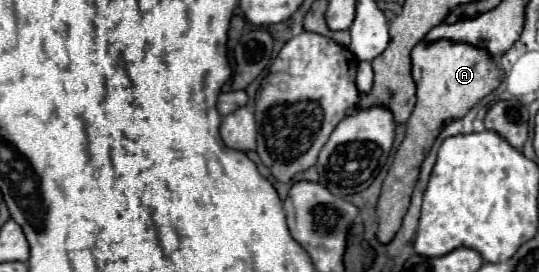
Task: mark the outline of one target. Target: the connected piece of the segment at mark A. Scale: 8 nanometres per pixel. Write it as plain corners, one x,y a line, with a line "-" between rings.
438,39
430,43
418,43
412,49
412,75
418,87
416,107
406,123
406,137
398,147
394,163
382,185
378,199
378,239
388,243
400,229
402,217
410,205
412,189
420,175
422,161
430,153
432,143
440,135
446,123
462,119
482,97
492,93
502,77
496,59
486,47
476,47
470,43
454,43
450,39

